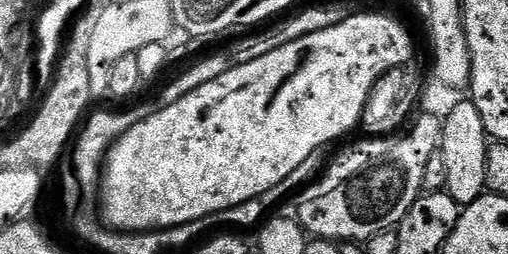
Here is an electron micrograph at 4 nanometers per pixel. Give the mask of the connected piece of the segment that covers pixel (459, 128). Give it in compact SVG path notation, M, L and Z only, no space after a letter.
M464 101L455 103L451 112L441 119L441 134L439 136L438 154L443 161L443 181L446 194L453 197L453 201L466 205L477 201L484 194L487 182L485 181L485 157L489 136L483 128L481 113L477 113L474 103Z

